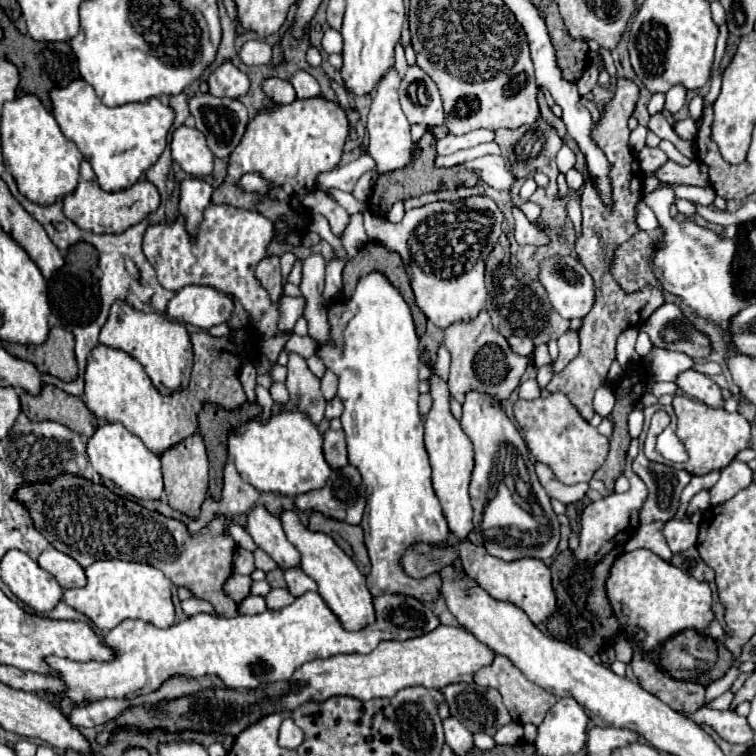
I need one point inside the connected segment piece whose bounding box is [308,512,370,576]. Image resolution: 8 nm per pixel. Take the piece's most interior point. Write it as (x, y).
(351, 538)

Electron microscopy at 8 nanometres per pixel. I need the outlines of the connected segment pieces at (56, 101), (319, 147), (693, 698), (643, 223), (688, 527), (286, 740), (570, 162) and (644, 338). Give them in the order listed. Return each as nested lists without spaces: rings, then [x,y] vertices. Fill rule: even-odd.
[[[82,78],[72,80],[64,88],[52,88],[50,98],[52,114],[62,134],[78,146],[84,158],[92,164],[98,184],[108,192],[132,186],[138,178],[142,178],[142,172],[148,170],[166,148],[166,136],[172,126],[174,112],[158,98],[110,108],[100,102],[94,88]]]
[[[296,98],[292,104],[266,106],[262,108],[254,120],[248,122],[248,128],[240,140],[240,144],[230,154],[228,162],[228,178],[222,186],[218,186],[212,194],[212,202],[224,202],[246,210],[256,210],[268,216],[272,222],[282,214],[288,218],[288,226],[294,230],[288,242],[290,246],[300,244],[300,230],[308,224],[308,214],[300,206],[300,200],[314,188],[314,180],[320,172],[334,170],[342,156],[342,146],[348,138],[348,118],[344,110],[324,98]],[[246,172],[260,172],[266,180],[270,180],[268,194],[246,194],[236,182]]]
[[[642,650],[634,652],[632,670],[644,690],[648,690],[674,710],[696,712],[704,704],[704,686],[696,682],[672,680],[670,676],[660,672],[650,660],[642,660]]]
[[[640,202],[636,222],[638,222],[638,226],[640,226],[642,230],[646,230],[646,232],[650,232],[650,230],[656,230],[656,228],[658,228],[658,218],[656,218],[656,214],[654,214],[654,212],[652,212],[652,208],[648,208],[644,202]]]
[[[668,520],[662,528],[662,534],[672,552],[682,552],[684,548],[690,548],[696,544],[698,528],[684,520]]]
[[[286,716],[284,722],[282,722],[282,726],[280,726],[278,744],[280,744],[282,748],[290,748],[290,750],[294,750],[294,748],[298,748],[298,746],[302,744],[302,740],[304,740],[304,734],[302,734],[300,728],[292,722],[292,718]]]
[[[562,146],[562,150],[556,156],[556,162],[558,162],[560,172],[568,172],[574,166],[574,152],[568,146]]]
[[[640,331],[635,344],[636,352],[641,357],[644,357],[649,354],[652,347],[653,345],[649,339],[649,336],[645,332]]]

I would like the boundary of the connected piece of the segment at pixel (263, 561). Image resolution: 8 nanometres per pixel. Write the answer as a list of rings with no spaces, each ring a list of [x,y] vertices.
[[[260,548],[254,552],[254,558],[256,558],[256,568],[260,568],[264,572],[270,572],[270,570],[278,568],[278,564],[264,550],[260,550]]]

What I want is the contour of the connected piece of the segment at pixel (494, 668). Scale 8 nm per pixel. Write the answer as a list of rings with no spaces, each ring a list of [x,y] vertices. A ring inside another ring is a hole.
[[[500,654],[496,656],[496,660],[494,660],[492,666],[480,668],[480,672],[476,672],[474,682],[480,684],[480,686],[486,686],[486,688],[490,686],[490,688],[500,690],[502,702],[504,702],[504,706],[508,708],[512,720],[520,720],[520,724],[526,724],[526,722],[536,724],[536,726],[542,724],[546,712],[548,712],[548,710],[556,704],[556,700],[558,700],[554,694],[546,692],[544,688],[540,688],[540,686],[534,684],[532,680],[528,680],[528,678],[520,672],[520,668],[516,668],[506,656],[500,656]]]

